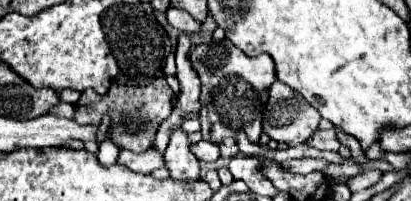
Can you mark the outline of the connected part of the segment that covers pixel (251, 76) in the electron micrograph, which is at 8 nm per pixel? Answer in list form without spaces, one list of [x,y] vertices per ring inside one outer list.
[[[226,38],[222,42],[198,44],[190,52],[190,62],[202,80],[202,96],[200,96],[202,138],[212,142],[212,134],[210,134],[212,124],[222,122],[232,130],[242,128],[248,134],[248,138],[254,144],[258,144],[258,138],[262,134],[262,110],[268,100],[268,86],[276,80],[272,58],[268,58],[268,54],[248,58]]]

